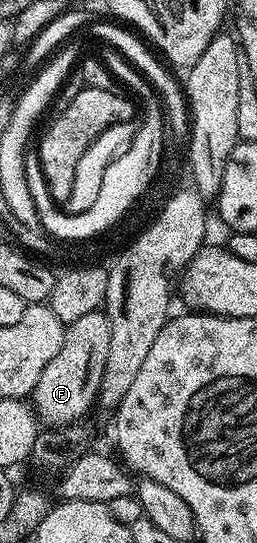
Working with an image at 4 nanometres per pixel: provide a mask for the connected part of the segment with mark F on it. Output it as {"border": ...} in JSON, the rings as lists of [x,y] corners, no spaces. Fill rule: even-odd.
{"border":[[[102,310],[85,313],[85,317],[77,317],[77,321],[66,324],[61,349],[57,349],[49,365],[41,369],[41,377],[37,377],[37,385],[29,396],[40,424],[58,429],[80,422],[83,414],[96,406],[108,357],[109,321]]]}

